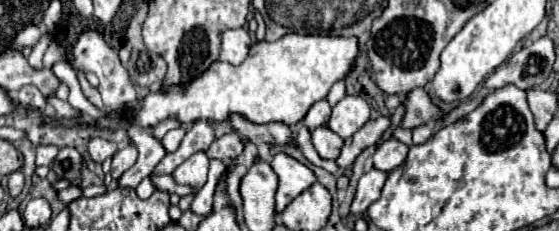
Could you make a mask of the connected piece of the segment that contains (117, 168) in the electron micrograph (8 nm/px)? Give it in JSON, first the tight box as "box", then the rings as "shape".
{"box":[112,145,138,179],"shape":[[[124,145],[112,159],[112,179],[118,179],[124,171],[128,171],[136,163],[138,151],[134,145]]]}

